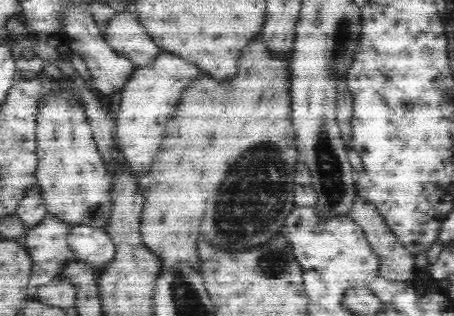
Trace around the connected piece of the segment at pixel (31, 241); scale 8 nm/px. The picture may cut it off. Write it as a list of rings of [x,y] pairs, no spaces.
[[[48,213],[41,222],[26,231],[22,243],[32,260],[29,285],[39,287],[49,284],[63,268],[65,261],[75,259],[67,243],[70,230],[70,225]]]

